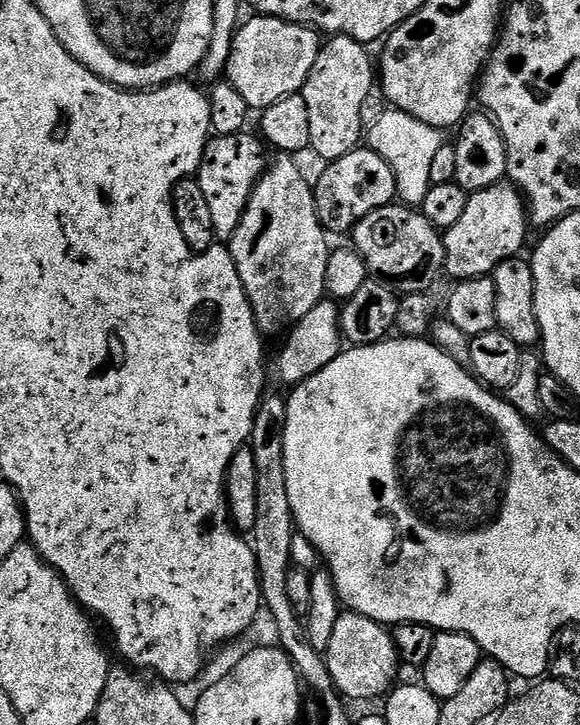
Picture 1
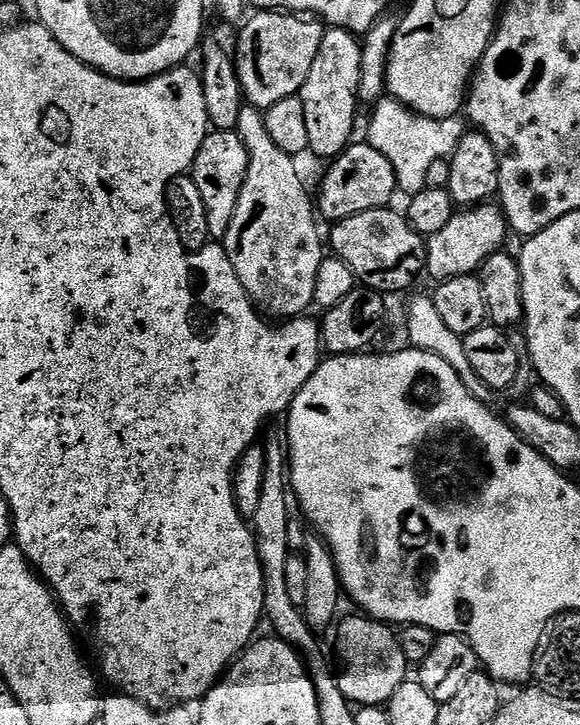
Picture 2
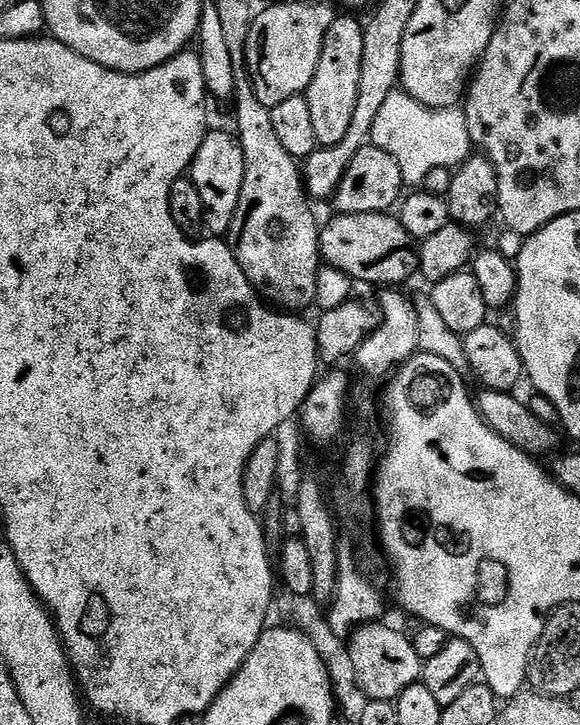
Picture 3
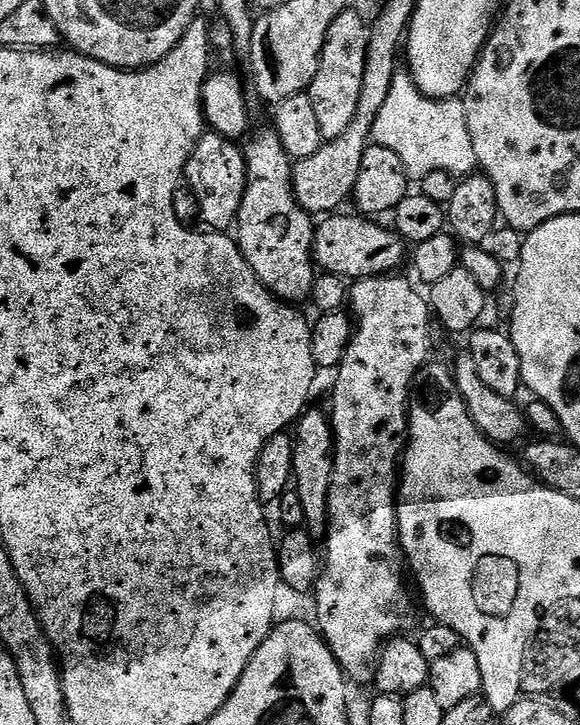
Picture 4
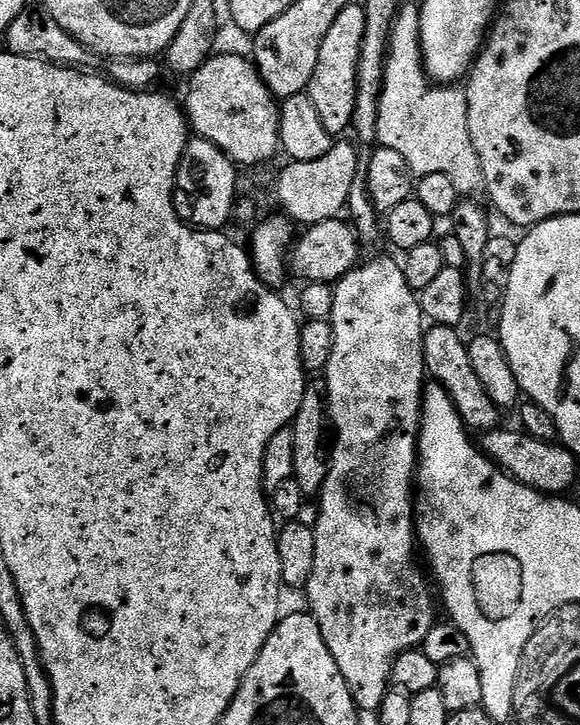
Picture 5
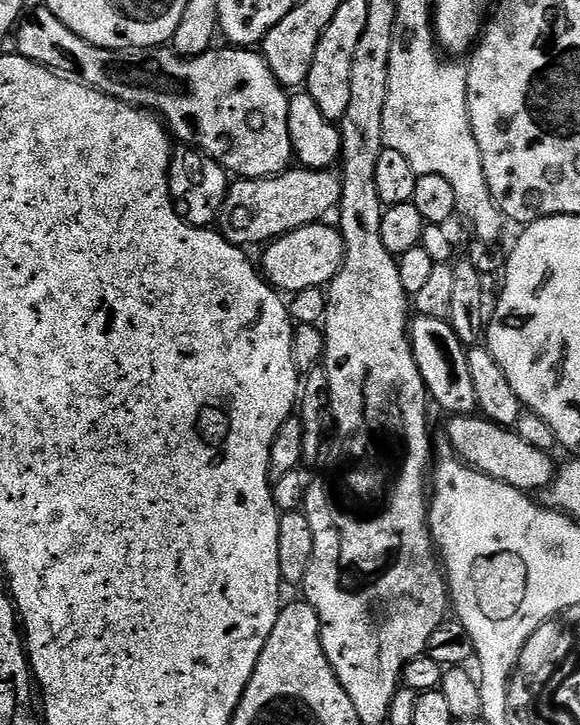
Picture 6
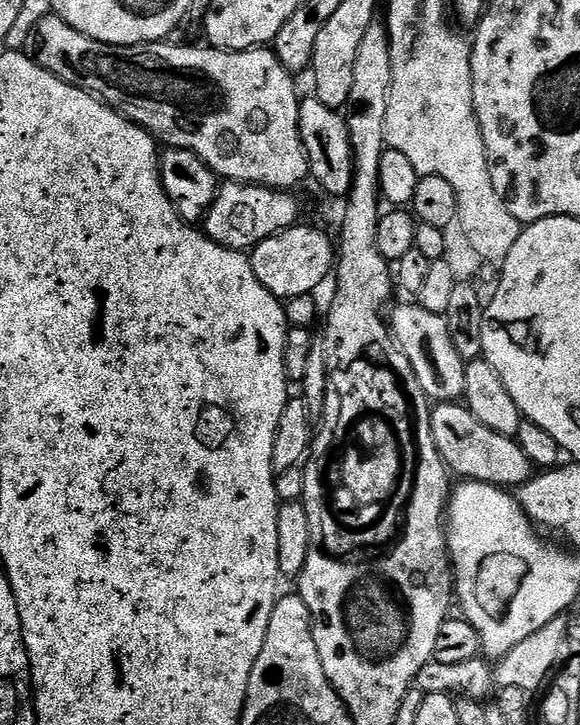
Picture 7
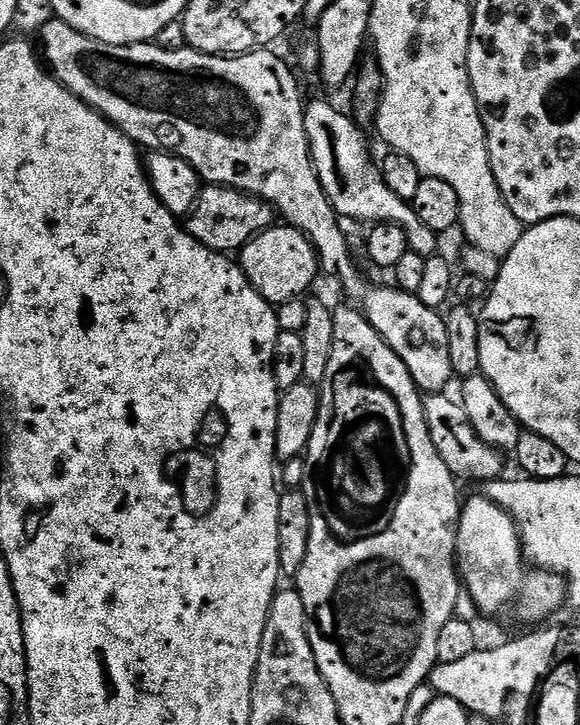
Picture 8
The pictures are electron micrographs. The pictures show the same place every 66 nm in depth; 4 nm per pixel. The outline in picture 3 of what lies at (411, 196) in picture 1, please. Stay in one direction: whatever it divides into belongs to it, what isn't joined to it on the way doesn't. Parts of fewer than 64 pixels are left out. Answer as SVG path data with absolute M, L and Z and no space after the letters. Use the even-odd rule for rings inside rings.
M403 90L394 91L390 98L386 98L378 118L374 118L370 142L386 150L386 154L390 154L394 162L398 162L398 170L402 170L402 178L408 186L423 185L430 170L459 168L462 161L474 152L463 107L431 108L410 98L410 94Z

